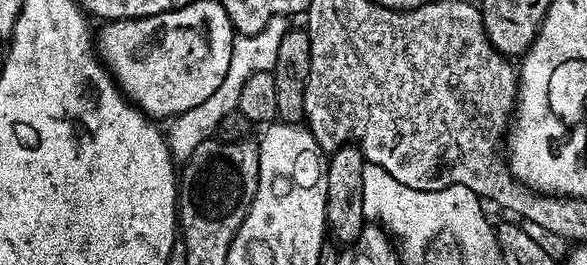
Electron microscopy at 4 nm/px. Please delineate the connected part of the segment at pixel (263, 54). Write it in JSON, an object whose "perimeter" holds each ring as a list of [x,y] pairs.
{"perimeter":[[[274,16],[257,34],[241,34],[233,37],[232,51],[230,52],[230,68],[226,68],[226,77],[222,84],[207,100],[202,100],[198,108],[190,108],[190,112],[182,112],[171,119],[167,127],[166,137],[168,147],[173,159],[177,163],[183,164],[188,161],[188,157],[198,148],[198,144],[209,141],[215,135],[218,124],[222,116],[237,110],[238,96],[242,96],[242,84],[246,84],[246,79],[256,70],[272,71],[274,64],[278,60],[278,44],[282,44],[282,38],[290,28],[289,19],[285,16]]]}

